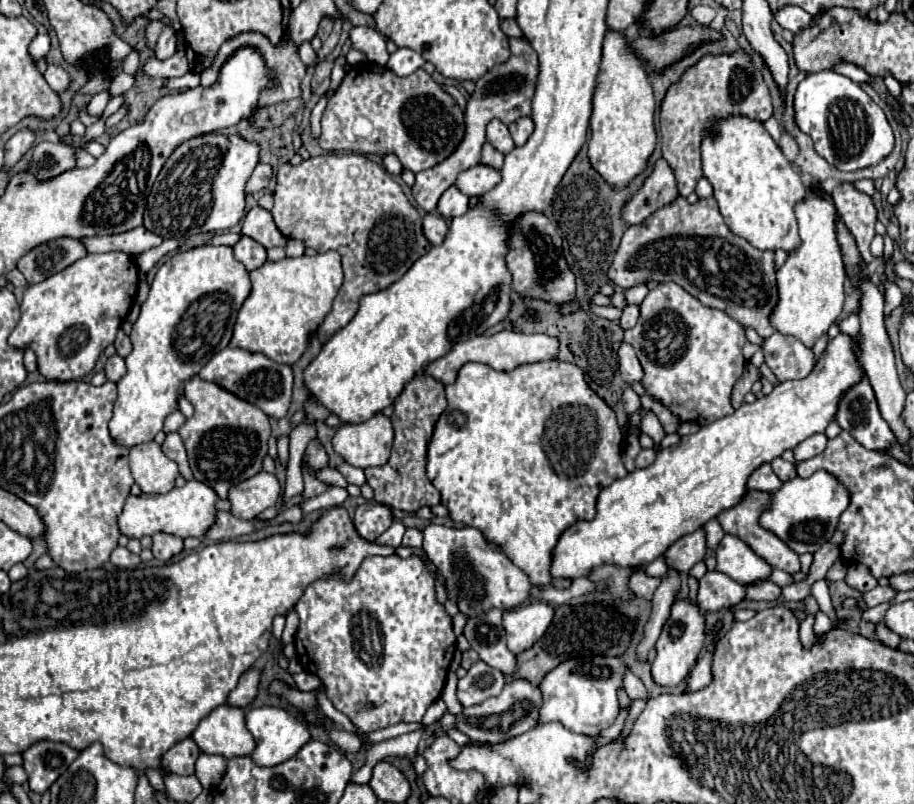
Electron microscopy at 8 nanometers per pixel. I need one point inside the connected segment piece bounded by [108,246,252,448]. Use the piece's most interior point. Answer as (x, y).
(191, 308)

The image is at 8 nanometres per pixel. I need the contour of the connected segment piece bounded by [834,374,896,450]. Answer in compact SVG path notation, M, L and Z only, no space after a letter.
M862 374L862 382L850 386L850 390L842 394L834 420L868 450L886 450L896 440L878 410L874 390L866 374Z

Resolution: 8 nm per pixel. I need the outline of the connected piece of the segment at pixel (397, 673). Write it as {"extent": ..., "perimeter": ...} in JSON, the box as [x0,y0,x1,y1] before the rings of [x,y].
{"extent":[294,556,456,734],"perimeter":[[[370,556],[364,558],[360,568],[356,570],[356,574],[352,576],[352,580],[342,580],[338,574],[330,574],[326,578],[314,580],[302,594],[300,602],[296,604],[296,612],[300,610],[300,624],[298,624],[298,636],[294,638],[294,646],[296,646],[296,654],[298,660],[302,664],[302,668],[314,676],[318,676],[326,688],[326,696],[328,700],[334,704],[336,710],[340,710],[342,714],[346,714],[352,724],[356,726],[356,730],[360,734],[368,734],[398,722],[420,722],[422,716],[426,714],[428,706],[440,698],[444,682],[446,682],[446,674],[448,674],[448,666],[454,658],[456,652],[456,634],[452,630],[452,616],[446,612],[446,608],[442,604],[438,604],[436,600],[436,586],[434,586],[434,578],[432,574],[426,570],[426,566],[422,564],[422,560],[418,556],[410,556],[410,558],[400,558],[400,556]]]}

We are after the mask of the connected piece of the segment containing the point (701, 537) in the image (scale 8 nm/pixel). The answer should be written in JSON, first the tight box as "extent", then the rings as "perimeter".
{"extent":[666,528,706,572],"perimeter":[[[698,528],[692,534],[678,538],[666,552],[666,564],[678,572],[688,572],[696,562],[704,560],[706,554],[706,532]]]}

